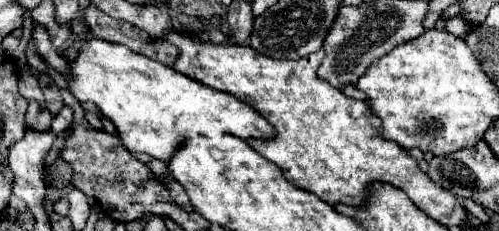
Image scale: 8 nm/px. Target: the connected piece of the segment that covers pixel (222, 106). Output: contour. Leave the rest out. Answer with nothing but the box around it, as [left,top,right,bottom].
[68,38,276,162]

